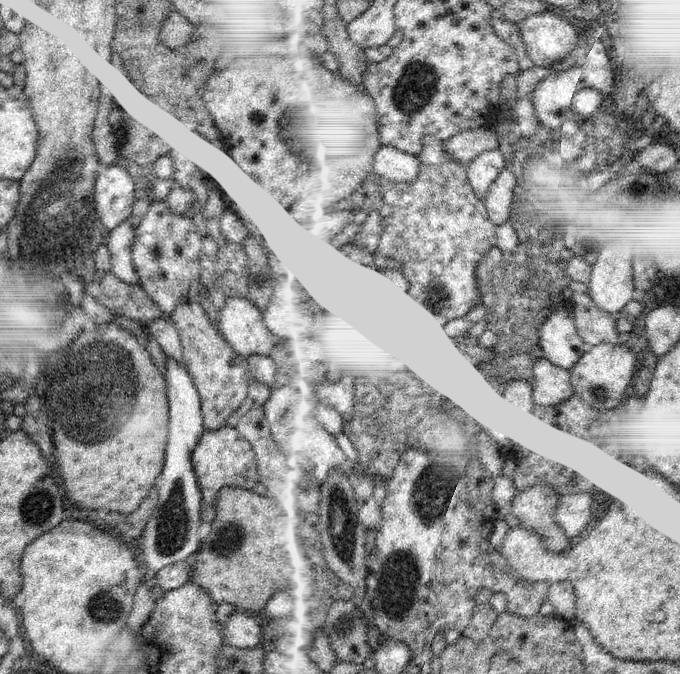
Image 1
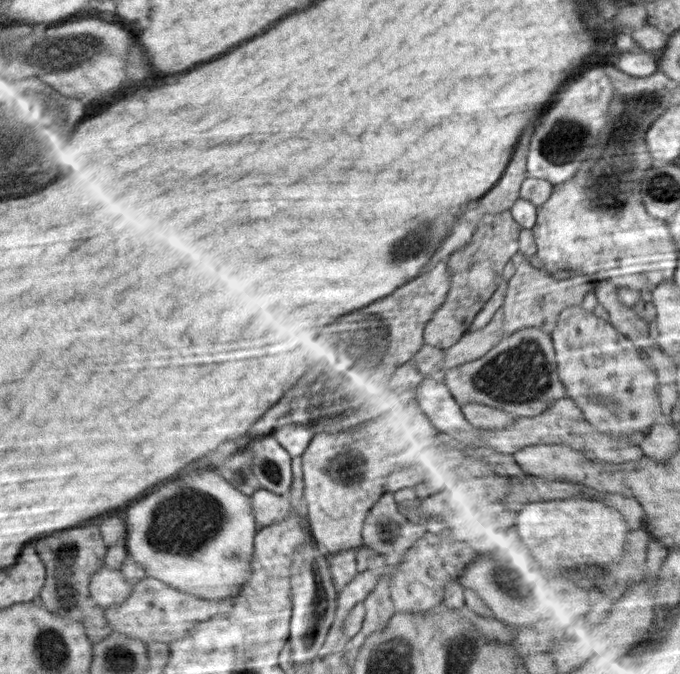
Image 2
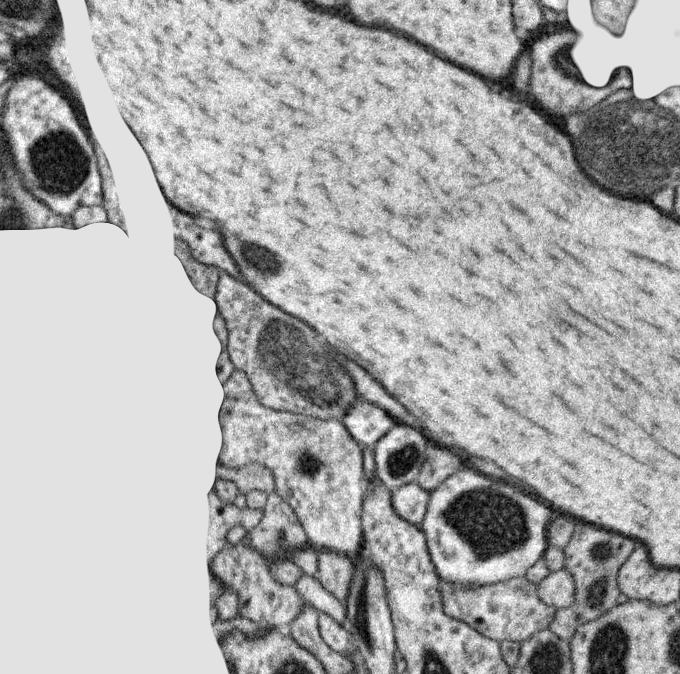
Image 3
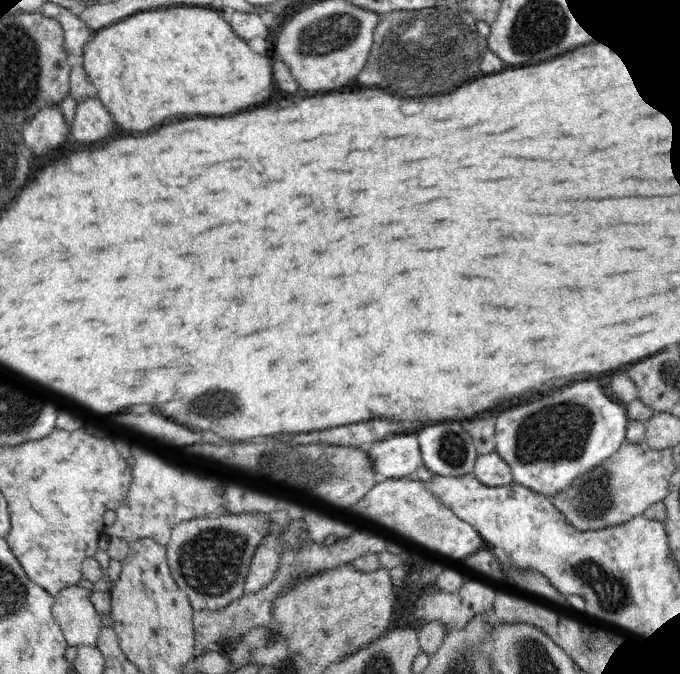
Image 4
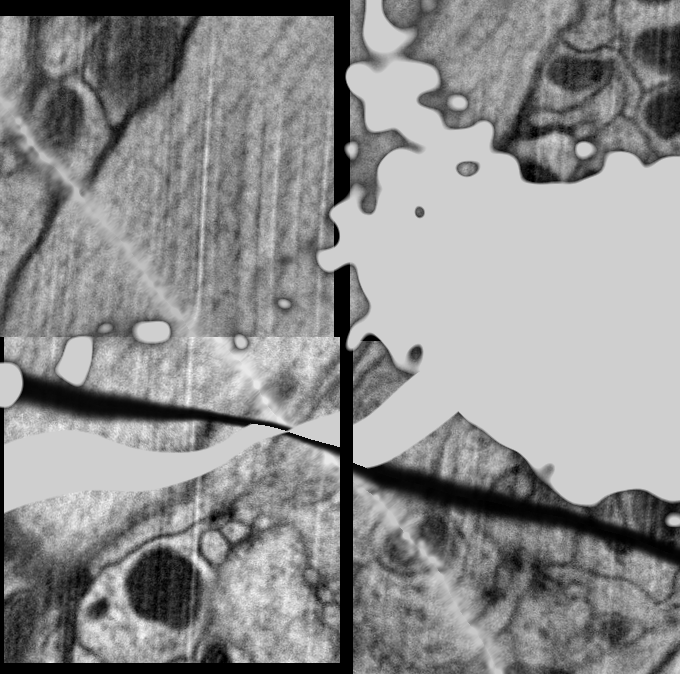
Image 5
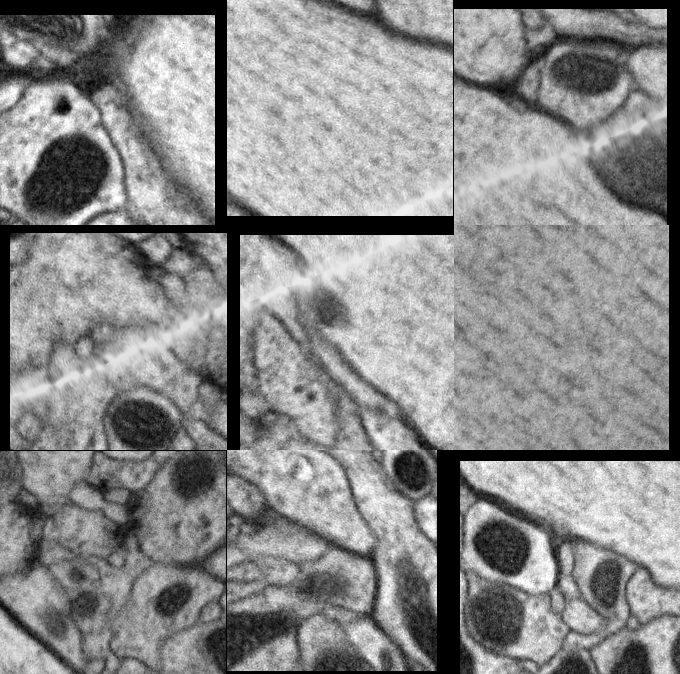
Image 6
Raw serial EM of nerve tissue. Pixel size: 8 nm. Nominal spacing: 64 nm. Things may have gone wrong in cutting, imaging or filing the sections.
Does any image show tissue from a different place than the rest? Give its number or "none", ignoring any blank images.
1

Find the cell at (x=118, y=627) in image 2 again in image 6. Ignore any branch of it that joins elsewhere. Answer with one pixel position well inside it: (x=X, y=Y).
(x=507, y=622)

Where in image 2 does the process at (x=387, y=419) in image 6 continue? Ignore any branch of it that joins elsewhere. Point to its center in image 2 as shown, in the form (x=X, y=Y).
(x=294, y=439)

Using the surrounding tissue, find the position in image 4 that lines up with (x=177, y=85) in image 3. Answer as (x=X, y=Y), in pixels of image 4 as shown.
(x=31, y=321)

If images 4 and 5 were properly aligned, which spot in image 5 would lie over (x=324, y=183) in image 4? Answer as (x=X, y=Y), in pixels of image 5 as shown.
(x=174, y=226)

